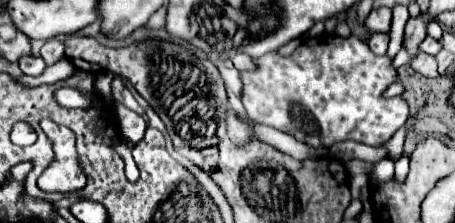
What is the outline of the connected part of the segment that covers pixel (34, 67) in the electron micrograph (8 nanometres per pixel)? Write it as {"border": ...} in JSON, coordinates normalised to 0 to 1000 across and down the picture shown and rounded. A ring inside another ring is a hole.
{"border":[[[53,251],[53,260],[44,260],[44,296],[48,296],[48,323],[57,341],[88,341],[101,305],[101,287],[88,251],[84,260],[79,251]]]}

